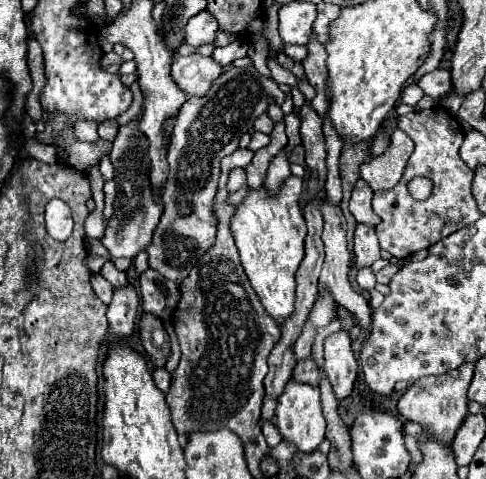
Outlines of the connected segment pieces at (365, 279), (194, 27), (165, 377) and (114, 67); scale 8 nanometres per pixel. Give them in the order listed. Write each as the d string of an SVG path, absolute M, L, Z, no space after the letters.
M370 268L368 270L358 270L356 278L358 278L360 288L364 288L364 290L372 290L376 286L376 276L374 276L374 272Z
M204 10L204 12L196 14L196 16L192 16L188 26L186 26L188 44L192 44L192 46L212 44L214 38L216 38L216 30L218 30L216 18L208 10Z
M160 366L160 368L154 368L154 372L152 372L152 378L154 378L156 386L158 386L162 392L168 392L168 386L170 386L170 374L166 372L166 368L164 368L164 366Z
M113 51L104 53L100 59L100 67L108 72L118 72L123 60Z

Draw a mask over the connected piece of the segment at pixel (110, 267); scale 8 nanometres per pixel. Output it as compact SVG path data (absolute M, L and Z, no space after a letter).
M104 262L104 266L100 268L100 276L102 276L102 278L106 278L112 286L126 286L126 284L128 284L126 272L118 270L112 262Z

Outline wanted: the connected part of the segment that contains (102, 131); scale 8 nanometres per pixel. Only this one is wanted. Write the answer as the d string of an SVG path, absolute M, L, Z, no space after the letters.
M108 120L108 122L102 122L100 126L98 126L98 136L102 138L102 140L110 140L110 142L114 142L114 138L116 138L116 134L118 134L118 122L116 120Z

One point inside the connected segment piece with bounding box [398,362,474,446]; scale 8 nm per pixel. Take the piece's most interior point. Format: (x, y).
(439, 403)

